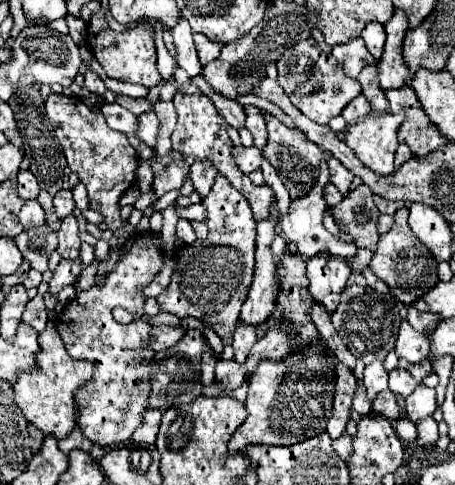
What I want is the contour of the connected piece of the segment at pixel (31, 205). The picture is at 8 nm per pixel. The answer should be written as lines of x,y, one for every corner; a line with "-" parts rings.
30,199
22,205
20,209
20,223
24,227
34,227
34,225
42,225
44,223
44,209
38,203
38,199

